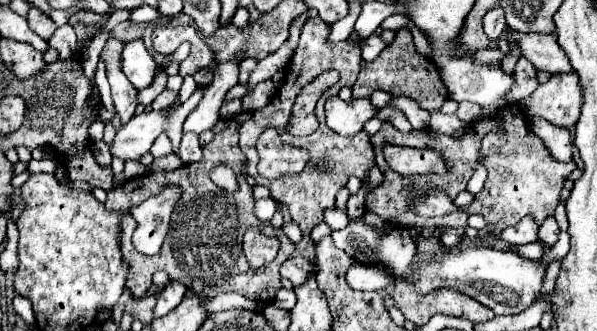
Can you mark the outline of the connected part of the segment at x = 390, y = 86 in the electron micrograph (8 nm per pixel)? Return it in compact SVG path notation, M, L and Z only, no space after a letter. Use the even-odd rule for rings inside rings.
M409 28L397 30L395 40L379 54L379 58L363 64L359 78L353 84L353 98L367 98L373 90L385 90L389 94L399 94L401 88L417 92L417 102L425 110L439 110L441 104L449 98L447 96L449 92L445 90L445 84L441 82L435 64L415 50Z

